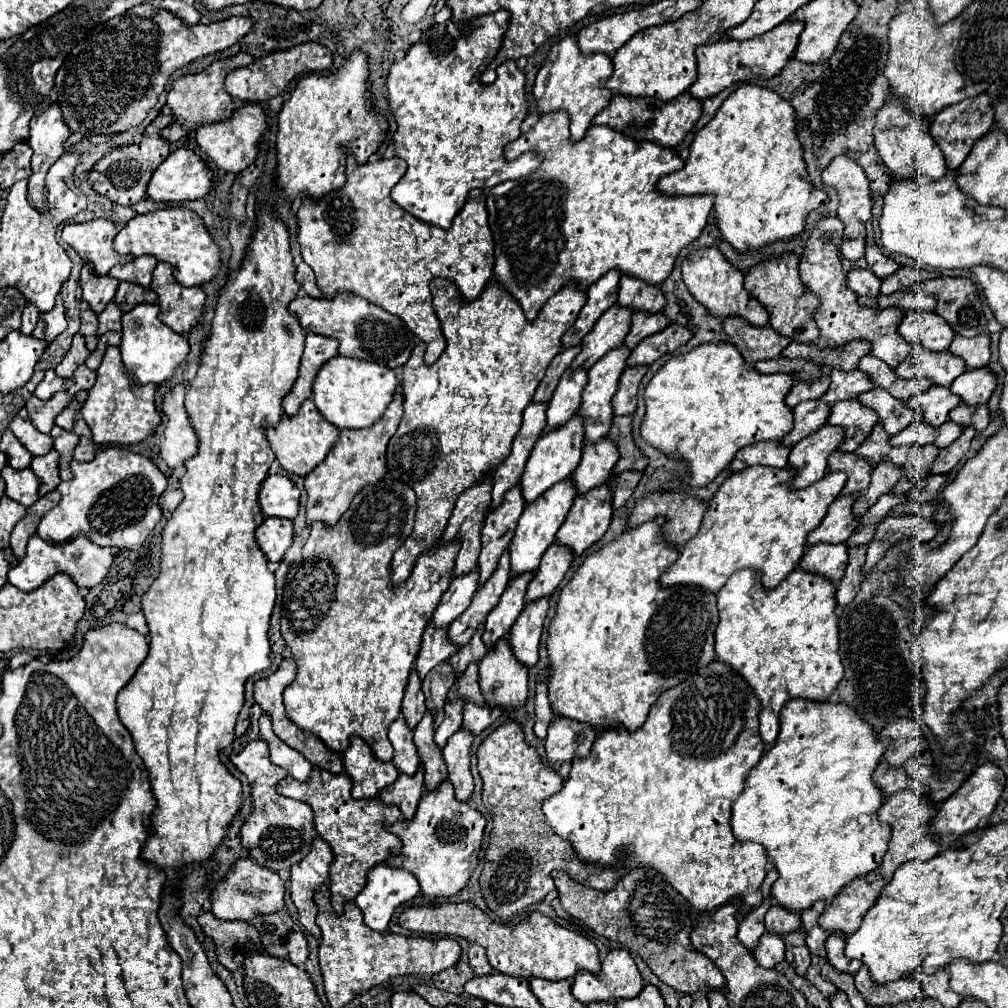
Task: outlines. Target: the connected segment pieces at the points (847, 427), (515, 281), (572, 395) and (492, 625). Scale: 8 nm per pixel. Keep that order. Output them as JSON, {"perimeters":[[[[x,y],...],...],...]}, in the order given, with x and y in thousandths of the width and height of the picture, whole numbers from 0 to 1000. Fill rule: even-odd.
{"perimeters":[[[[850,397],[828,399],[820,415],[820,421],[836,425],[836,440],[832,440],[832,448],[848,448],[852,440],[862,433],[868,419],[870,413],[866,407],[854,403]]],[[[549,111],[535,117],[523,133],[501,145],[501,159],[511,159],[521,151],[535,153],[537,165],[523,177],[487,187],[483,210],[491,240],[489,276],[515,300],[523,317],[531,317],[539,302],[559,284],[572,282],[580,286],[604,268],[614,268],[644,284],[658,282],[668,268],[672,252],[695,232],[707,206],[705,194],[662,196],[650,188],[656,175],[678,167],[678,159],[668,149],[648,141],[630,141],[602,125],[588,125],[578,139],[568,143],[564,139],[563,111]]],[[[563,367],[557,377],[553,387],[549,389],[549,395],[545,397],[543,405],[543,423],[539,431],[549,429],[551,425],[559,423],[574,405],[576,401],[576,389],[582,379],[582,369],[580,367]]],[[[529,567],[507,573],[497,595],[485,607],[483,617],[481,617],[481,627],[479,627],[479,637],[485,645],[491,643],[491,639],[507,625],[507,621],[511,619],[511,615],[519,607],[519,603],[521,603],[519,593],[521,593],[521,585],[527,575],[529,575]]]]}

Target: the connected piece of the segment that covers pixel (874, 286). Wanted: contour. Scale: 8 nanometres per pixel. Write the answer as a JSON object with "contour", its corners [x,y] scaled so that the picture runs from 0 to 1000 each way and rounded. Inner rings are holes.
{"contour":[[[846,268],[840,272],[840,284],[850,292],[850,294],[872,294],[872,284],[874,278],[864,272],[864,268]]]}

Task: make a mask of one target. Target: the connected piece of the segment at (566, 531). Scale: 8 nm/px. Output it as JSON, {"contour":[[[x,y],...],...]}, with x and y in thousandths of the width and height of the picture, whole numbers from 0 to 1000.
{"contour":[[[598,480],[584,490],[570,494],[563,516],[553,528],[551,538],[564,542],[570,552],[576,552],[602,528],[606,510],[606,486],[602,480]]]}

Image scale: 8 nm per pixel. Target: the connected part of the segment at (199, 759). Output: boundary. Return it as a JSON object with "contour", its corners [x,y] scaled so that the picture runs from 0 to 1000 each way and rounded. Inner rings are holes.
{"contour":[[[261,208],[255,212],[255,228],[249,236],[247,248],[239,260],[239,266],[227,274],[225,284],[221,286],[215,306],[213,306],[213,315],[209,321],[209,331],[203,339],[203,347],[199,353],[199,363],[197,369],[193,373],[193,377],[188,381],[186,393],[184,393],[184,405],[189,417],[189,423],[197,435],[197,446],[191,454],[188,454],[184,458],[184,472],[180,474],[180,486],[184,490],[182,498],[176,502],[176,506],[172,508],[172,512],[168,514],[166,522],[162,524],[162,538],[160,538],[160,567],[158,571],[152,575],[152,579],[148,581],[148,585],[140,591],[140,599],[142,599],[142,609],[146,613],[148,619],[148,649],[144,653],[144,657],[138,661],[138,665],[134,667],[134,671],[130,673],[130,677],[116,688],[116,706],[118,712],[122,716],[122,720],[130,726],[132,736],[134,736],[134,744],[138,746],[138,750],[142,752],[144,762],[148,764],[148,774],[150,774],[150,782],[156,794],[156,802],[152,804],[150,815],[152,815],[152,829],[146,833],[144,841],[142,841],[142,853],[156,859],[156,861],[172,861],[176,863],[178,859],[193,859],[193,857],[203,857],[207,855],[215,841],[219,839],[219,835],[225,829],[225,823],[231,815],[231,812],[237,808],[239,804],[239,776],[237,772],[233,772],[219,756],[217,746],[223,744],[225,740],[231,738],[231,724],[233,724],[233,714],[237,710],[237,704],[241,702],[241,694],[243,694],[243,677],[247,671],[261,667],[269,661],[269,643],[267,643],[267,635],[265,635],[265,625],[267,625],[267,613],[271,607],[271,599],[273,599],[273,571],[271,567],[265,565],[265,554],[261,550],[261,546],[257,544],[255,536],[253,536],[253,524],[261,518],[261,510],[259,504],[255,500],[255,488],[259,478],[265,472],[265,466],[269,462],[269,458],[273,456],[267,438],[263,435],[263,427],[265,423],[271,423],[275,419],[279,419],[281,415],[281,395],[289,389],[289,381],[293,381],[295,369],[297,369],[297,359],[301,353],[301,343],[303,343],[303,329],[297,321],[297,315],[293,312],[287,310],[287,302],[289,298],[293,298],[297,290],[297,280],[293,278],[293,264],[291,264],[291,254],[289,254],[289,246],[287,246],[287,232],[285,226],[279,218],[275,218],[273,214],[269,214],[269,210]]]}

